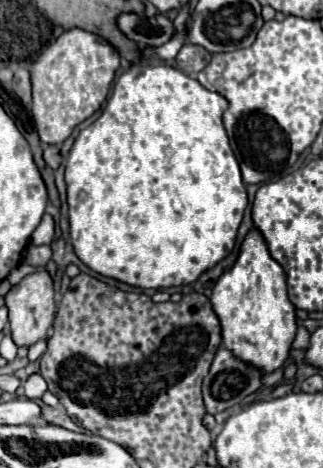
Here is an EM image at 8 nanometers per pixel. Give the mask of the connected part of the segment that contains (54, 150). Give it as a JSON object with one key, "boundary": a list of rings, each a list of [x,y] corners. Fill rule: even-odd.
{"boundary":[[[44,146],[44,160],[52,170],[58,170],[58,166],[62,164],[62,154],[58,146]]]}

